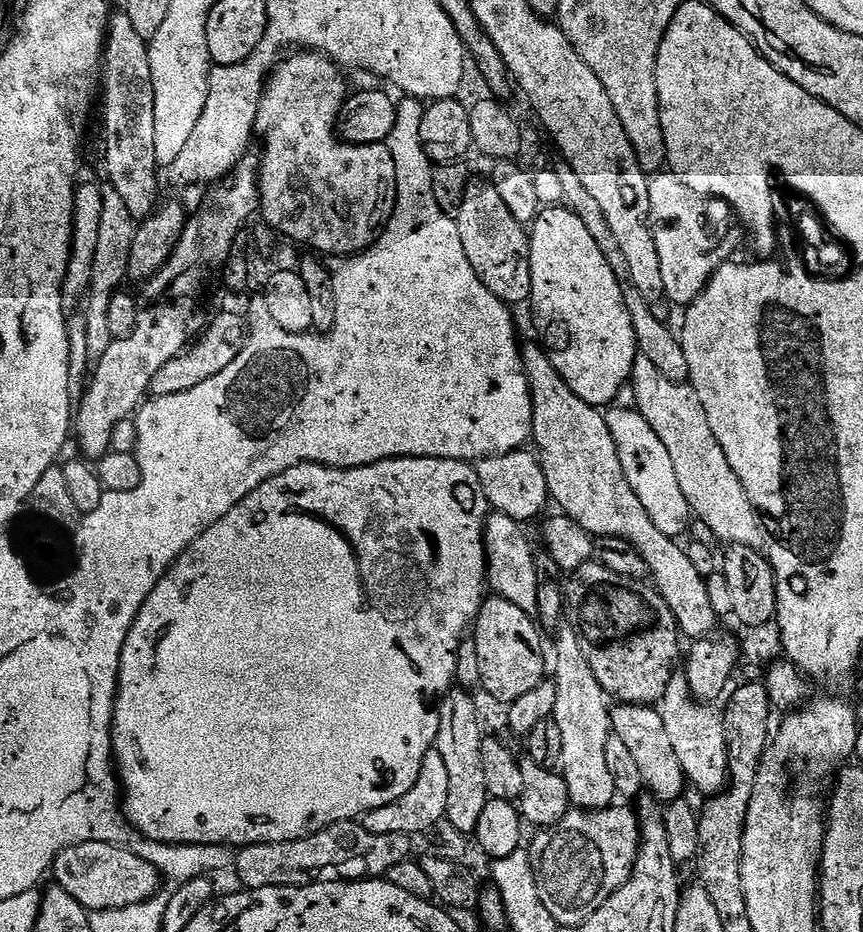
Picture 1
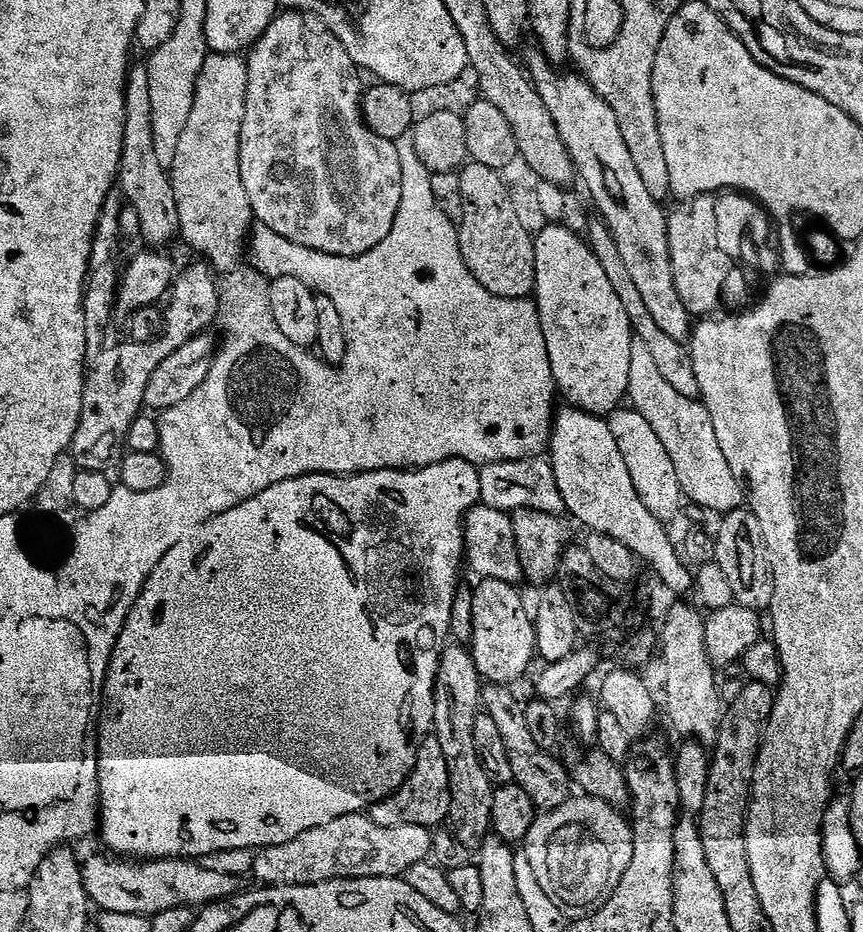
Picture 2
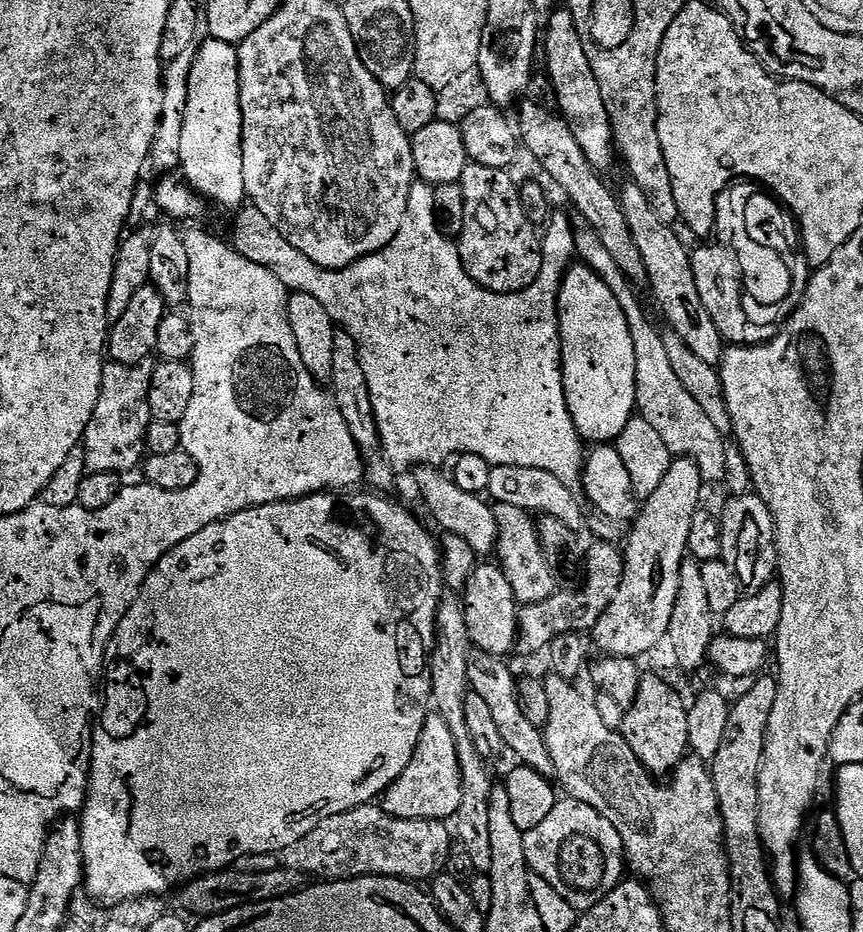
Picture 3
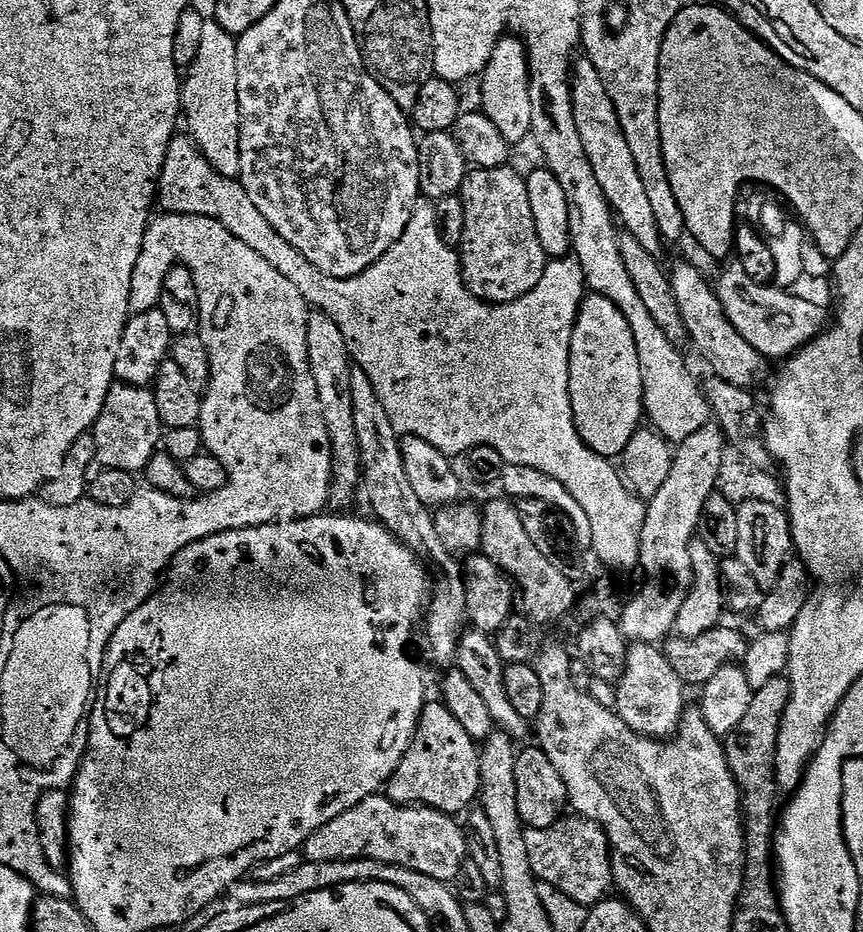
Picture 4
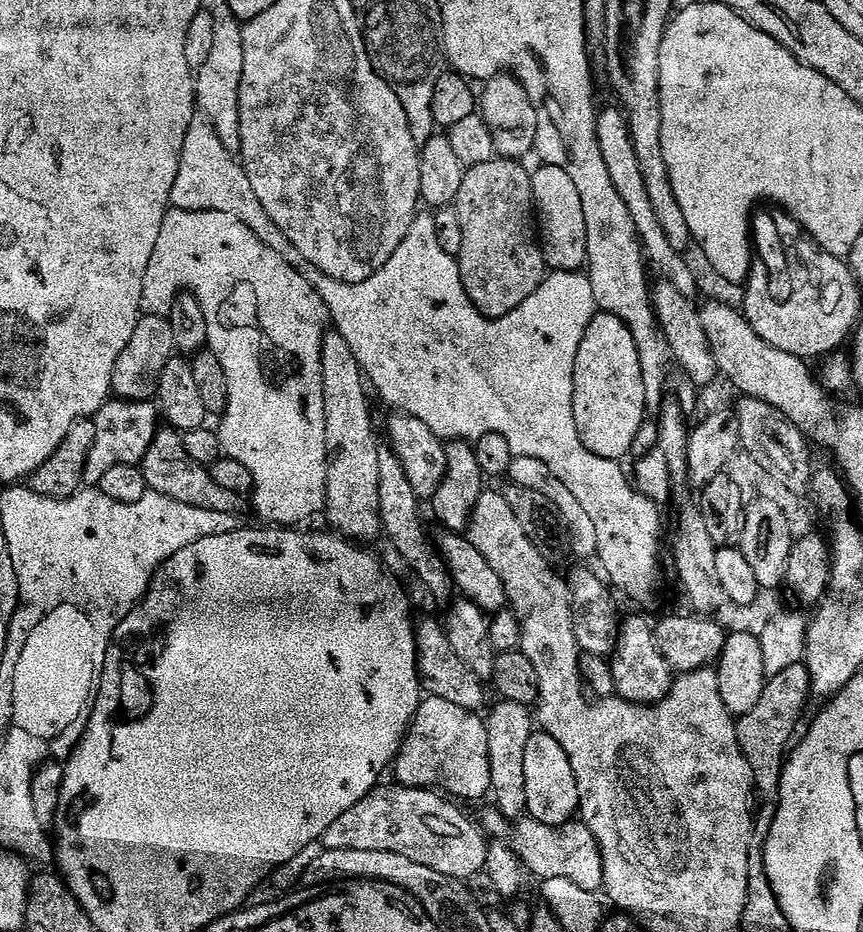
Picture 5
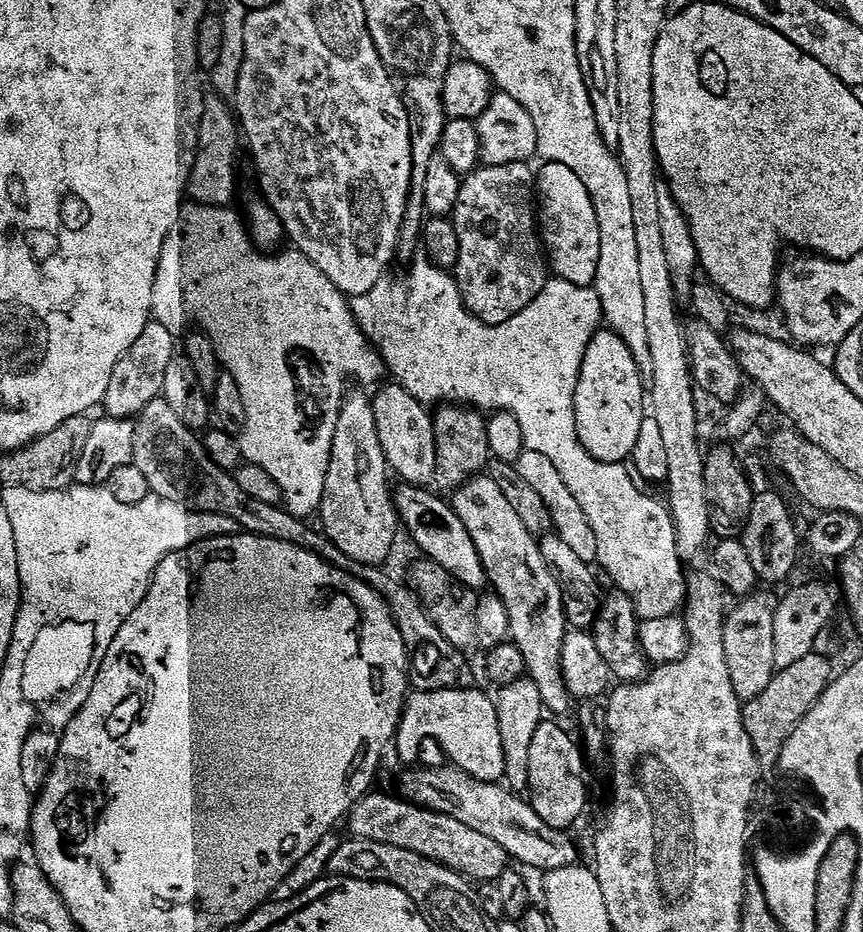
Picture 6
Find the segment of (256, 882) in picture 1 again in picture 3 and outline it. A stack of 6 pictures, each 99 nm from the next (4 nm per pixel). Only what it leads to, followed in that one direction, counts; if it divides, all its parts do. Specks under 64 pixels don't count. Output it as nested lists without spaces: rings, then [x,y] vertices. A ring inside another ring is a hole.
[[[375,803],[363,804],[342,814],[334,814],[334,818],[326,818],[306,838],[298,838],[294,846],[290,846],[282,854],[283,867],[291,872],[300,873],[301,877],[316,876],[321,881],[353,880],[356,876],[396,876],[399,880],[409,882],[431,881],[448,868],[450,859],[445,855],[454,848],[454,836],[447,823],[438,820],[407,820],[394,818],[386,814]]]

